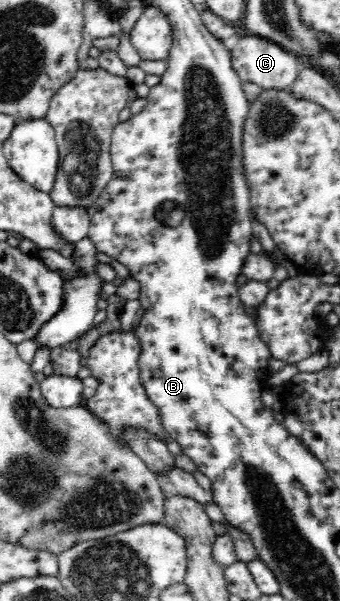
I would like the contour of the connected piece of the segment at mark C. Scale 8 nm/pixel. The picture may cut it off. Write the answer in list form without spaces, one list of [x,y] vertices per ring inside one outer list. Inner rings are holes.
[[[240,34],[240,39],[230,50],[233,70],[242,82],[254,82],[264,88],[289,89],[297,80],[300,69],[305,64],[297,54],[291,53],[276,42],[255,34]]]

